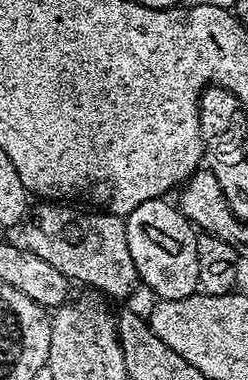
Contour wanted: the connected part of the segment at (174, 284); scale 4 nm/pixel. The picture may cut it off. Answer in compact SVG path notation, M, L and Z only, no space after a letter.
M164 198L143 201L130 215L124 216L127 229L127 249L135 261L138 280L158 296L158 300L182 299L198 294L199 253L198 232L192 223Z

